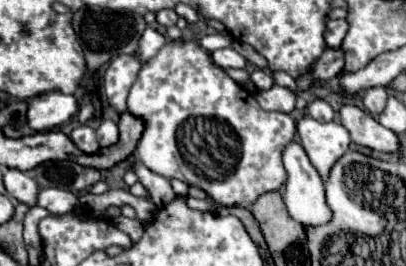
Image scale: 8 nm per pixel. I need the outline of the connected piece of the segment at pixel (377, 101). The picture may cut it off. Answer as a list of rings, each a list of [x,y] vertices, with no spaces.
[[[375,86],[375,88],[367,88],[363,94],[363,104],[369,110],[369,114],[377,116],[387,100],[387,90],[383,86]]]

